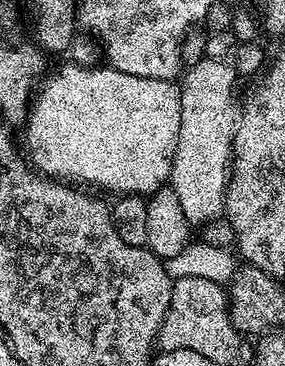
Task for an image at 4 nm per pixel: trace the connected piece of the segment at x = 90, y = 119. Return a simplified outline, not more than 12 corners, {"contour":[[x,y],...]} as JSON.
{"contour":[[69,62],[23,123],[37,174],[168,183],[176,81]]}

